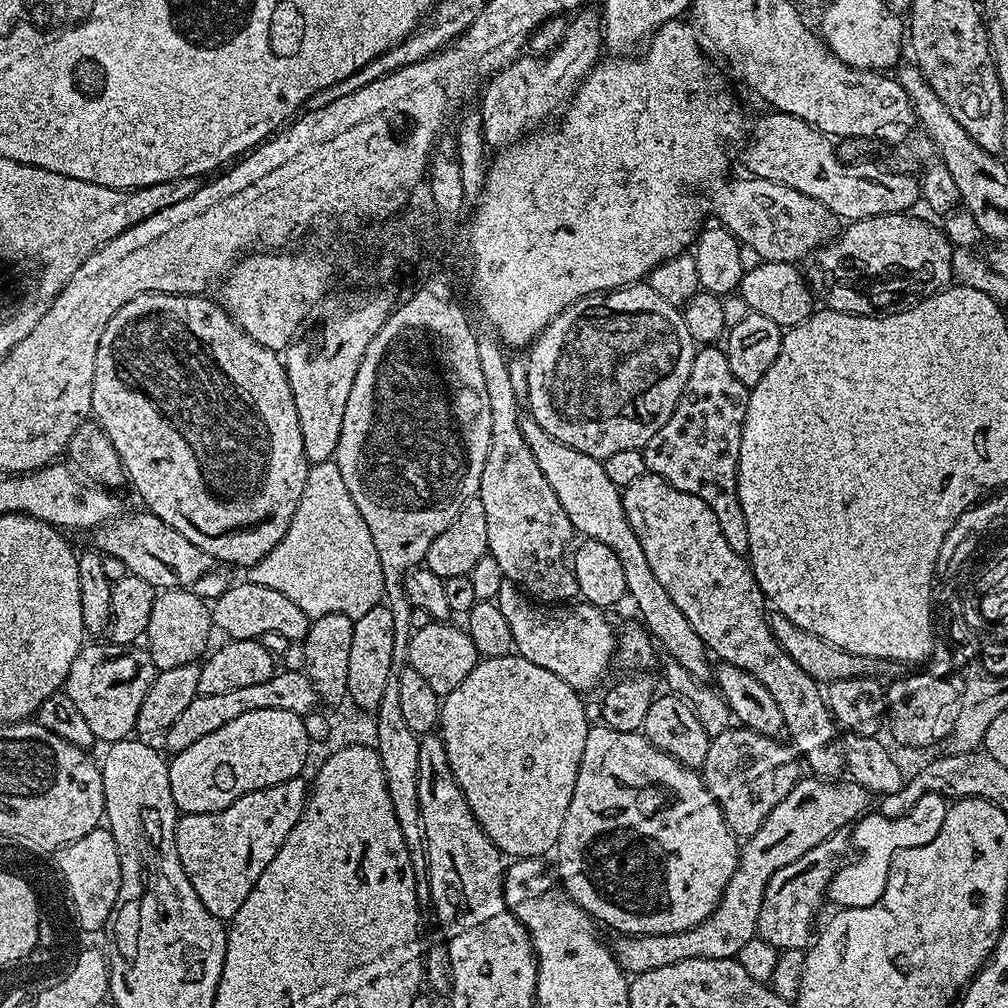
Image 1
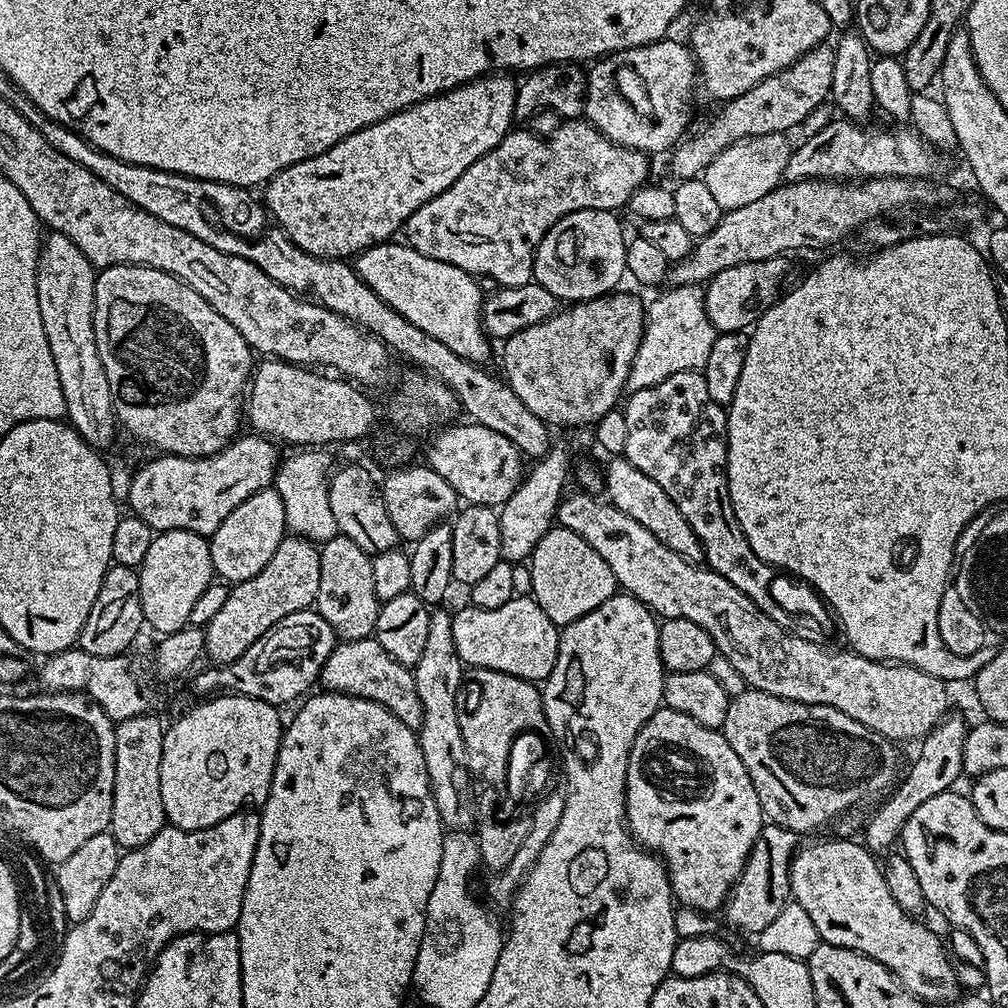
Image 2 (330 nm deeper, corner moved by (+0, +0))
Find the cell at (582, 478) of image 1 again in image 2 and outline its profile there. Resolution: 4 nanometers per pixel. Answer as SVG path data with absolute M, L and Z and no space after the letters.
M407 242L396 243L376 244L355 257L354 267L362 283L370 286L382 302L398 310L406 322L414 322L418 330L426 330L426 334L438 338L442 346L450 346L458 358L469 360L471 364L487 365L493 345L484 330L482 293L477 277L450 262L426 258L426 254L418 254Z

